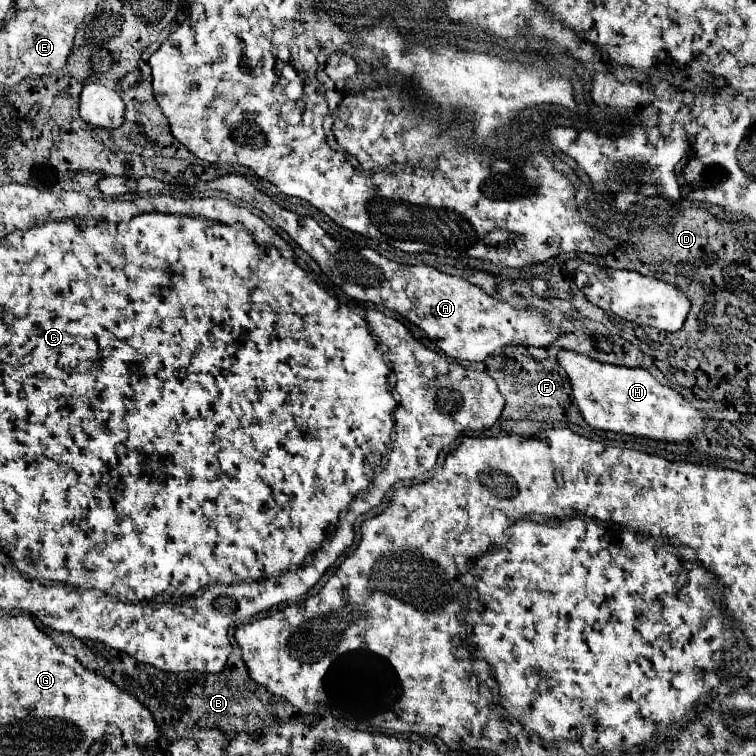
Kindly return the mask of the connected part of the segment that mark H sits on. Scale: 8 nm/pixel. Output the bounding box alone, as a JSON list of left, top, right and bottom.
[558,351,706,443]

